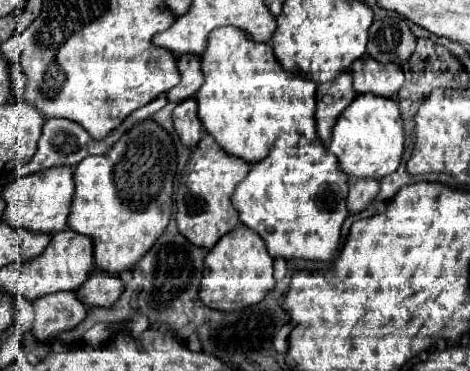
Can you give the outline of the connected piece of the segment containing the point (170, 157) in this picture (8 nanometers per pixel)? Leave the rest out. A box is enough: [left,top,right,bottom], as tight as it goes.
[67,120,177,274]

